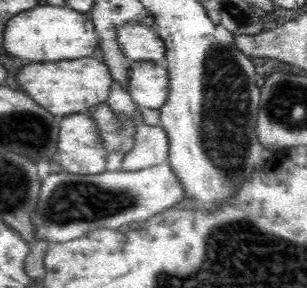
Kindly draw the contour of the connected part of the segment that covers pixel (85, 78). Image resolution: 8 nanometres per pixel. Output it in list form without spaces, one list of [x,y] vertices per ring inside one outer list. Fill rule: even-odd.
[[[96,56],[55,62],[32,62],[17,75],[23,92],[39,106],[59,117],[82,112],[109,99],[112,76],[107,65]]]

